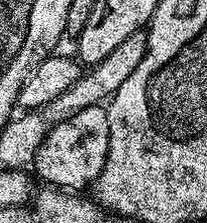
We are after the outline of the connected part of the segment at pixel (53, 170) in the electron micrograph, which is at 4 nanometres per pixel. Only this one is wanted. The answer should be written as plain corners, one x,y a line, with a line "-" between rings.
103,105
82,108
66,120
54,124
42,140
36,153
34,174
41,183
69,192
83,191
83,186
91,187
102,172
110,144
110,124
108,112

